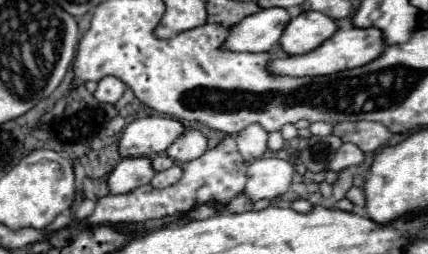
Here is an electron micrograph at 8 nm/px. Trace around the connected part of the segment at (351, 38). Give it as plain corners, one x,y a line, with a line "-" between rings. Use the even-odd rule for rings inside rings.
375,27
369,29
345,29
345,31
337,31
335,35
331,35
325,43
321,43
317,49
303,53
303,55
289,55
289,57
277,57
273,61
269,61
269,71
273,75
287,75
287,77
319,77
319,75
335,75
347,69
355,69
361,67
373,59
377,59
383,53
383,37
379,35
379,31
375,31

